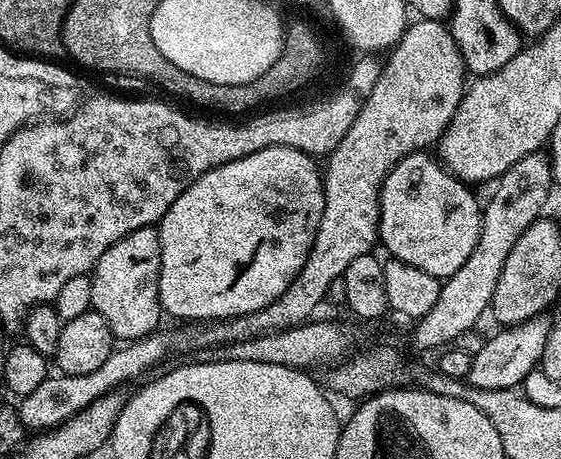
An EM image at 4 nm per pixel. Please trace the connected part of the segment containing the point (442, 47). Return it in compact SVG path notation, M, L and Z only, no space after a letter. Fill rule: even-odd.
M418 18L415 21L415 24L413 21L403 32L397 44L389 49L382 65L380 78L376 78L376 86L372 86L372 94L368 94L368 98L362 104L362 109L356 114L356 122L352 122L352 127L348 129L344 142L340 142L340 146L336 146L336 150L330 153L325 161L327 164L326 168L324 164L322 178L324 214L320 214L320 226L316 230L312 250L308 254L300 274L296 274L296 278L292 278L288 290L284 290L284 294L280 294L278 300L273 300L268 306L264 306L258 312L253 312L247 316L232 316L228 320L191 326L174 326L178 328L170 328L167 332L155 330L149 336L123 343L121 346L115 347L114 352L108 358L108 362L104 362L104 366L100 366L100 370L92 370L92 374L84 374L83 376L47 375L46 380L40 382L40 386L36 386L36 390L32 390L32 394L21 397L20 403L17 405L18 417L26 430L45 430L63 424L65 420L72 418L92 402L96 402L96 398L100 398L105 392L121 389L123 387L121 384L136 379L141 372L146 372L149 368L154 368L157 364L172 359L173 356L186 356L189 352L201 354L205 348L221 348L229 346L232 342L251 340L254 336L267 336L270 332L283 332L298 324L307 323L317 313L314 311L321 305L323 306L328 294L328 286L336 278L346 275L348 266L352 266L352 261L355 258L371 255L375 251L374 244L376 248L379 243L378 223L382 213L378 203L382 197L382 187L388 174L406 156L437 145L446 133L446 128L452 122L458 109L458 103L462 101L462 93L467 87L466 64L462 60L462 55L452 38L449 27L440 20Z

